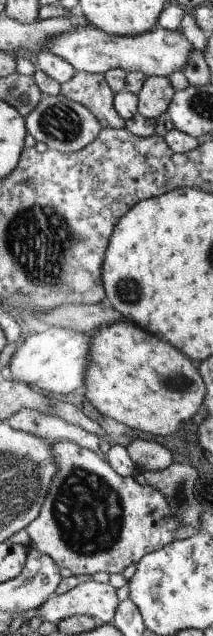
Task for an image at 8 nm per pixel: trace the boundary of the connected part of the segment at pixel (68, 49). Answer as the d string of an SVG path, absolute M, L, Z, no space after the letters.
M88 25L86 28L77 28L53 38L41 50L49 50L55 55L64 57L75 71L105 74L106 71L121 68L127 73L141 72L147 77L165 76L168 78L171 74L184 70L194 47L182 29L166 30L157 25L145 34L118 36Z

